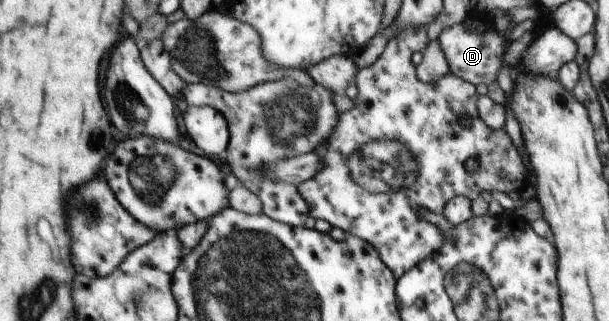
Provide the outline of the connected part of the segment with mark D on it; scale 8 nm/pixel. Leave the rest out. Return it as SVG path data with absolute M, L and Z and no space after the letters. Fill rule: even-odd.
M463 23L452 25L450 29L444 29L438 37L438 43L444 51L444 57L448 61L450 72L456 77L471 84L484 84L489 86L496 81L496 75L504 63L504 54L507 51L507 42L498 35L480 35L478 31L472 31Z

